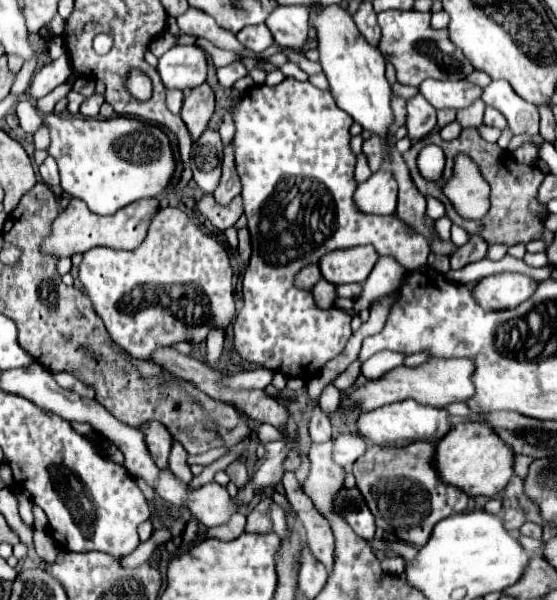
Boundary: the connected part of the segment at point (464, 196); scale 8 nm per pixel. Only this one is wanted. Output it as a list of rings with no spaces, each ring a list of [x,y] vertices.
[[[457,154],[453,176],[449,182],[443,182],[441,190],[461,218],[477,220],[489,210],[489,184],[467,154]]]

